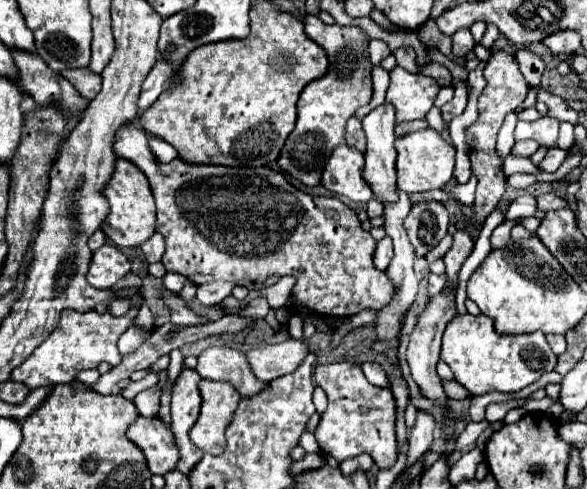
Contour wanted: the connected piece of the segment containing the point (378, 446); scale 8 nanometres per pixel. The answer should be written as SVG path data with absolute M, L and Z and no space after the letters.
M349 362L318 364L314 370L314 380L320 388L324 388L328 398L326 412L314 432L320 450L338 462L366 452L374 458L380 470L392 468L398 458L398 440L394 430L396 402L390 388L372 386L361 367L352 367Z

